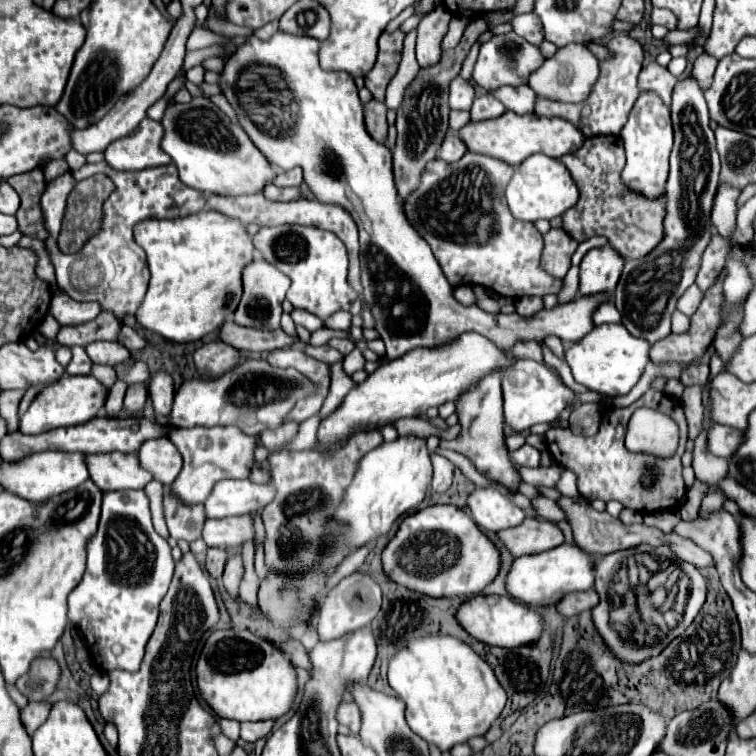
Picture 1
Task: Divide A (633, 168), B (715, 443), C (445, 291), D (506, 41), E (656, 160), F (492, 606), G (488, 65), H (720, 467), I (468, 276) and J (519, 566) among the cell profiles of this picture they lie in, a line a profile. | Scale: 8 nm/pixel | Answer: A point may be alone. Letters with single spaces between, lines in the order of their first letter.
A E
B
C
D G
F
H
I
J

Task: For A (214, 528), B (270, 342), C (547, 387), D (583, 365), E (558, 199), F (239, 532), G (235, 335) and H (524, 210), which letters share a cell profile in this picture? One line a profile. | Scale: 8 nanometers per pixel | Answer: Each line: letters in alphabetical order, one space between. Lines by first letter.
A F
B G
C
D
E H

